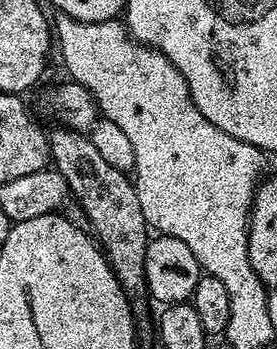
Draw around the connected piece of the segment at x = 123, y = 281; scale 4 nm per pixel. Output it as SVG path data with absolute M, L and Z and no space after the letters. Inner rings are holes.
M61 124L49 131L50 160L53 169L64 176L73 201L82 206L83 212L91 221L93 237L106 256L107 264L112 268L120 288L130 299L130 310L137 319L139 331L151 329L152 322L142 318L146 314L146 277L144 276L144 256L148 241L148 227L140 200L131 175L124 170L112 168L100 157L100 151L92 145L92 140L83 131L69 130Z

